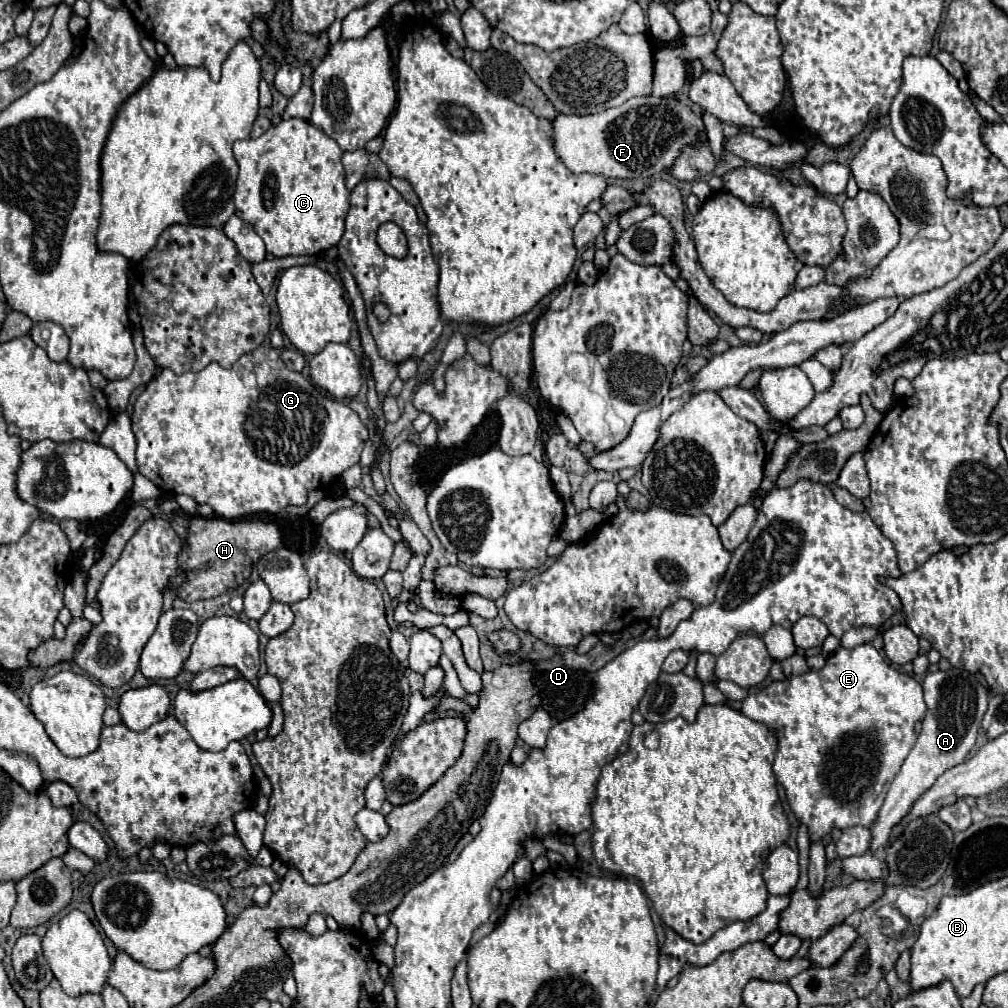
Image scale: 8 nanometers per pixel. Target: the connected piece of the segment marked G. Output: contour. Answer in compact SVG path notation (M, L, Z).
M258 346L256 350L252 350L248 354L248 360L252 360L256 364L254 374L256 374L256 386L248 388L244 386L242 378L238 376L238 366L234 368L222 368L218 362L208 364L204 370L200 372L184 372L184 374L174 374L168 368L162 368L162 372L158 372L152 382L146 386L146 390L140 394L140 398L134 404L134 412L132 412L132 430L138 442L138 450L136 450L136 464L138 464L138 472L144 474L150 482L154 482L158 488L166 490L166 492L174 492L174 494L188 494L192 496L198 504L208 504L212 506L212 510L216 512L216 516L222 516L226 520L236 520L236 518L244 518L244 516L252 516L252 514L280 514L286 506L290 504L306 504L306 498L312 490L322 488L326 484L330 484L332 480L340 478L344 470L348 470L350 466L360 462L360 452L368 440L368 430L362 424L362 420L358 418L358 414L344 402L334 400L330 396L324 396L324 390L316 388L312 382L308 382L300 372L292 372L284 366L284 362L280 360L280 354L276 348L272 346Z

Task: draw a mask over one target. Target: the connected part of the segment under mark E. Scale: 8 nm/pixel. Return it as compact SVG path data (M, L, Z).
M860 644L852 650L846 648L838 648L832 656L826 658L824 668L820 670L810 670L806 674L798 674L792 676L788 680L782 682L772 682L766 688L762 688L756 694L750 694L744 702L742 702L742 712L756 720L756 722L764 722L770 730L776 732L778 738L778 752L776 752L776 760L774 760L774 774L776 780L784 786L786 796L788 796L788 804L794 812L794 816L808 826L808 834L810 834L810 842L820 842L826 834L832 832L832 828L850 828L850 826L870 826L876 820L876 814L886 798L886 792L894 780L894 776L898 774L904 758L908 756L908 752L912 750L912 746L916 744L916 722L920 722L924 718L926 712L926 704L924 704L924 690L922 684L916 682L912 676L908 676L906 672L900 672L896 668L892 668L890 664L886 664L886 660L880 656L880 652L872 646L872 644Z

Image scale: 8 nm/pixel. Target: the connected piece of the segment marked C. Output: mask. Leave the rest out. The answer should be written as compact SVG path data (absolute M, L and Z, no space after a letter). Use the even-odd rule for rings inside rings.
M290 118L278 126L270 126L260 138L238 140L234 144L234 156L240 166L234 192L236 216L246 224L252 224L266 244L266 252L272 256L306 256L328 250L340 242L350 192L344 184L344 168L340 162L342 150L332 138L308 120Z

